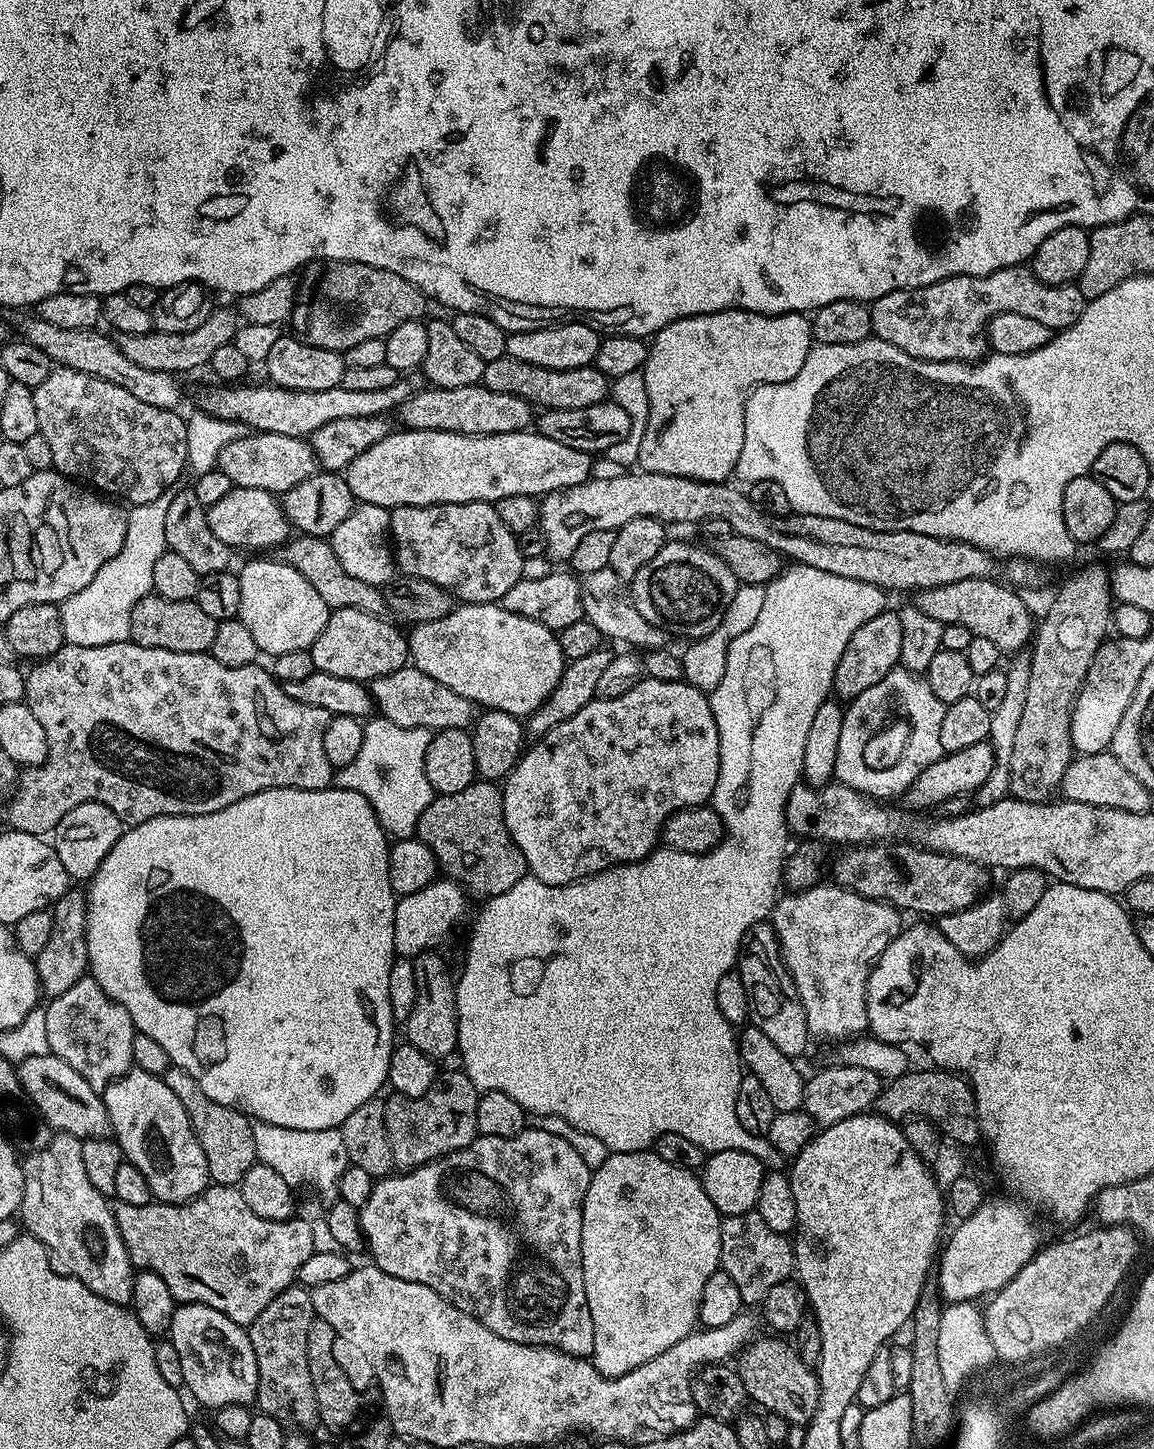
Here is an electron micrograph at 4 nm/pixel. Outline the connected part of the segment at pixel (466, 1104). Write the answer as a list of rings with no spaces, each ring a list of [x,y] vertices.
[[[462,1070],[439,1077],[426,1094],[410,1099],[408,1096],[389,1095],[384,1100],[384,1117],[388,1123],[388,1141],[393,1165],[407,1170],[429,1164],[440,1156],[448,1156],[459,1148],[470,1146],[476,1131],[476,1107],[480,1101],[474,1082]]]

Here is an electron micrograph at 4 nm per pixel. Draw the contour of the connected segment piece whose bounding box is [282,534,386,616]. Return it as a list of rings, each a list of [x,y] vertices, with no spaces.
[[[297,535],[283,545],[283,552],[283,563],[294,566],[298,570],[298,574],[302,574],[302,578],[306,578],[306,582],[310,582],[310,586],[314,586],[314,590],[318,590],[322,602],[326,602],[326,606],[330,610],[353,608],[375,616],[385,615],[383,591],[377,585],[362,582],[359,578],[346,574],[346,570],[342,570],[342,562],[338,562],[338,554],[334,554],[331,543],[325,537]]]

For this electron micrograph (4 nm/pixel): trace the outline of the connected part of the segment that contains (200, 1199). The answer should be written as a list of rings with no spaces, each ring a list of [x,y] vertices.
[[[227,1184],[209,1186],[204,1189],[202,1196],[198,1196],[194,1200],[187,1200],[184,1204],[153,1202],[146,1206],[126,1206],[125,1204],[117,1203],[114,1211],[116,1213],[118,1230],[122,1234],[122,1242],[126,1242],[128,1257],[132,1259],[133,1269],[147,1270],[158,1274],[162,1278],[162,1282],[166,1282],[166,1286],[170,1286],[170,1294],[180,1304],[205,1304],[222,1314],[226,1314],[233,1322],[241,1326],[252,1324],[254,1318],[258,1318],[258,1314],[262,1314],[262,1310],[266,1310],[266,1306],[270,1306],[270,1302],[274,1302],[274,1298],[278,1294],[282,1294],[288,1288],[293,1287],[297,1283],[296,1275],[302,1266],[302,1262],[306,1262],[306,1258],[310,1258],[310,1254],[316,1251],[314,1230],[307,1219],[304,1221],[299,1220],[299,1218],[290,1220],[258,1218],[258,1214],[254,1214],[254,1210],[250,1210],[250,1206],[246,1206],[246,1198],[242,1198],[239,1187]]]

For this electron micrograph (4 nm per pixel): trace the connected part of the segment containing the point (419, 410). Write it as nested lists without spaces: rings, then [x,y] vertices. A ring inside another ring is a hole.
[[[483,383],[457,388],[426,386],[406,402],[402,402],[398,415],[405,429],[417,432],[453,432],[467,436],[489,436],[507,432],[525,431],[533,423],[534,408],[514,394],[498,394],[484,387]]]

